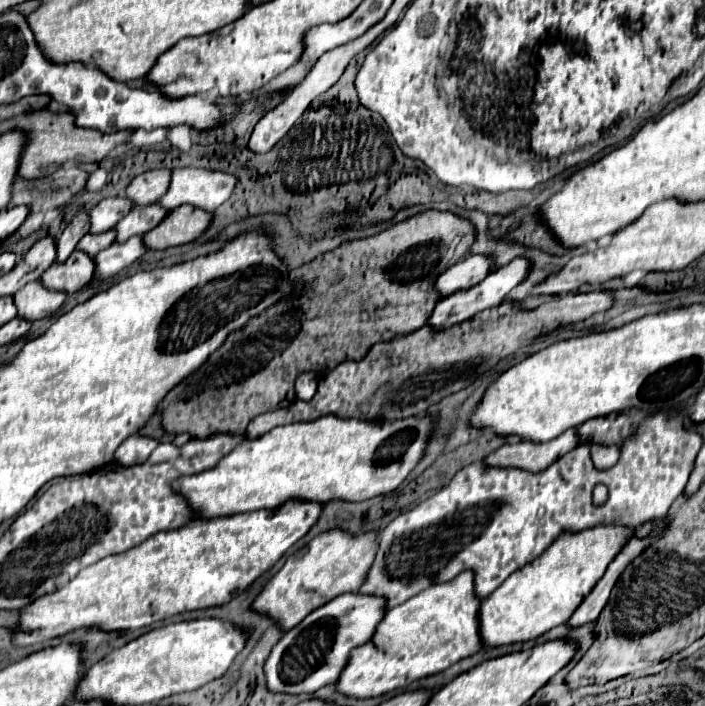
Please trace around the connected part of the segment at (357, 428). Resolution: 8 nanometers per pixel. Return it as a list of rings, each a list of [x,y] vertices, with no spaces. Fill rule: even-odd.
[[[327,415],[311,423],[291,423],[275,427],[257,439],[243,439],[241,445],[225,455],[213,469],[181,477],[173,481],[171,487],[177,495],[183,495],[197,519],[229,517],[257,509],[277,509],[291,499],[315,501],[321,505],[333,499],[365,501],[393,491],[409,475],[409,471],[423,457],[431,425],[431,417],[409,417],[395,423],[369,423],[359,419],[339,419],[335,415]]]

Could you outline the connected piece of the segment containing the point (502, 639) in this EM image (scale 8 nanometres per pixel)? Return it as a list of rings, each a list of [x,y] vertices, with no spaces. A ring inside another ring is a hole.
[[[601,525],[581,533],[561,535],[537,561],[515,571],[481,601],[479,619],[483,647],[527,643],[565,623],[603,577],[607,565],[623,549],[629,537],[633,537],[633,529],[619,525]]]

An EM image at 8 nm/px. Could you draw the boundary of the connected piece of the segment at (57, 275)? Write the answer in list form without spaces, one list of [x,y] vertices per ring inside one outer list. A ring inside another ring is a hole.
[[[73,251],[65,263],[53,263],[41,277],[43,285],[49,289],[75,293],[85,287],[95,275],[95,263],[83,251]]]

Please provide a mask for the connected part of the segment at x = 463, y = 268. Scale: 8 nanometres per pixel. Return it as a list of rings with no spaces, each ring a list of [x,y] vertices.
[[[473,255],[473,257],[467,257],[465,261],[455,263],[453,267],[449,267],[445,273],[437,277],[437,293],[445,297],[453,291],[471,287],[473,283],[481,283],[481,279],[489,275],[491,265],[493,265],[493,259],[485,255]]]

